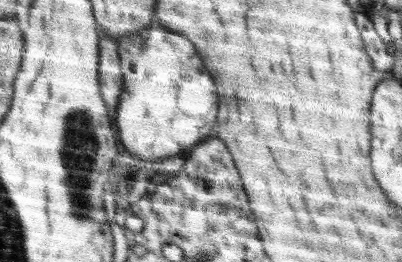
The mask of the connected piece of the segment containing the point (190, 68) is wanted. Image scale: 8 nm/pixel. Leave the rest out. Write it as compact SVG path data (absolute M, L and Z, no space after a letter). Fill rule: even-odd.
M161 25L129 33L118 40L125 88L122 91L121 103L115 112L115 124L123 149L145 162L153 162L180 156L181 149L185 151L191 145L205 139L209 135L209 129L215 125L217 117L217 87L209 71L203 67L194 42L173 30L167 31Z

